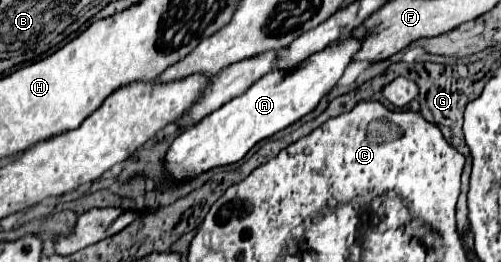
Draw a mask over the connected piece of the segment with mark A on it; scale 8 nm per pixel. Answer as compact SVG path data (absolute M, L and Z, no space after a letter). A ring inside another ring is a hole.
M347 36L343 40L337 40L335 44L329 44L327 50L317 52L315 56L309 56L307 60L303 60L303 64L299 64L299 68L293 68L291 72L283 72L281 68L275 68L269 74L265 74L261 80L257 80L245 94L229 100L221 108L217 108L215 112L211 112L209 116L205 116L195 128L183 130L173 140L173 144L171 144L171 148L169 148L167 156L165 156L165 164L167 164L169 174L173 178L177 178L177 180L187 180L187 178L193 178L193 176L209 170L209 168L233 164L233 162L241 160L259 140L277 134L279 130L291 126L293 122L297 122L299 118L303 118L305 114L309 114L319 104L319 100L339 82L339 78L343 76L345 68L353 60L355 52L359 52L361 42L363 42L363 38Z

